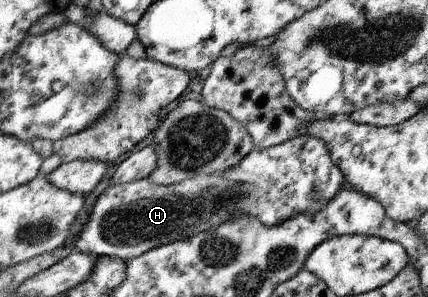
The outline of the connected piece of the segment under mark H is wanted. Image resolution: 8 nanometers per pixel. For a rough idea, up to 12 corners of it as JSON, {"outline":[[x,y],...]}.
{"outline":[[327,143],[222,176],[110,185],[73,244],[123,261],[244,214],[267,226],[346,186]]}

